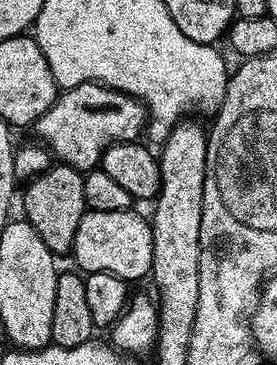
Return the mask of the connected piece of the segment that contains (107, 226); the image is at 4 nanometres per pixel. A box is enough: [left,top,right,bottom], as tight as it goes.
[72,208,152,283]

